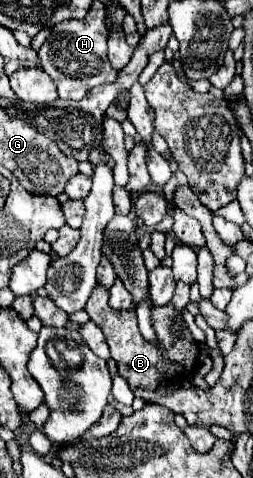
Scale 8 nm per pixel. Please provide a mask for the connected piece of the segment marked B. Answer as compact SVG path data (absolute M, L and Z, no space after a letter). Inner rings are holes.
M97 286L93 290L93 294L85 306L85 312L103 330L105 340L111 348L111 356L119 364L119 376L127 380L131 390L137 390L137 386L141 386L143 390L155 390L163 380L179 380L179 378L191 374L193 370L197 370L197 366L199 366L199 354L201 354L199 344L193 338L187 324L177 326L177 320L175 320L177 310L173 310L171 302L167 306L161 306L161 308L153 306L153 310L151 310L151 324L153 324L153 330L157 334L157 344L151 344L141 336L135 310L113 310L109 306L109 290L103 286ZM175 344L187 346L191 352L173 350ZM189 356L193 356L193 358L189 360Z

